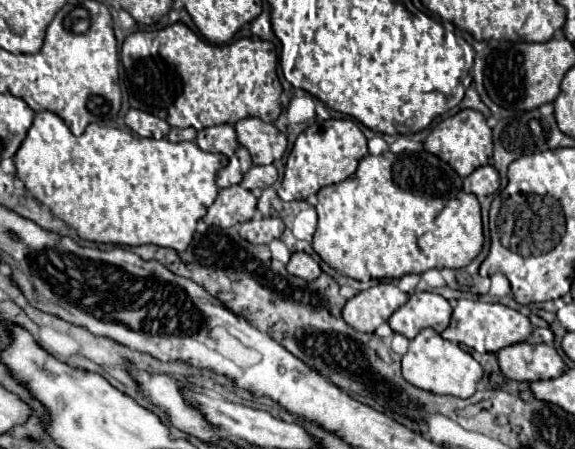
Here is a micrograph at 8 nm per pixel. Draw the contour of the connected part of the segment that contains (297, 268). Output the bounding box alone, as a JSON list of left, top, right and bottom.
[287,253,321,281]

